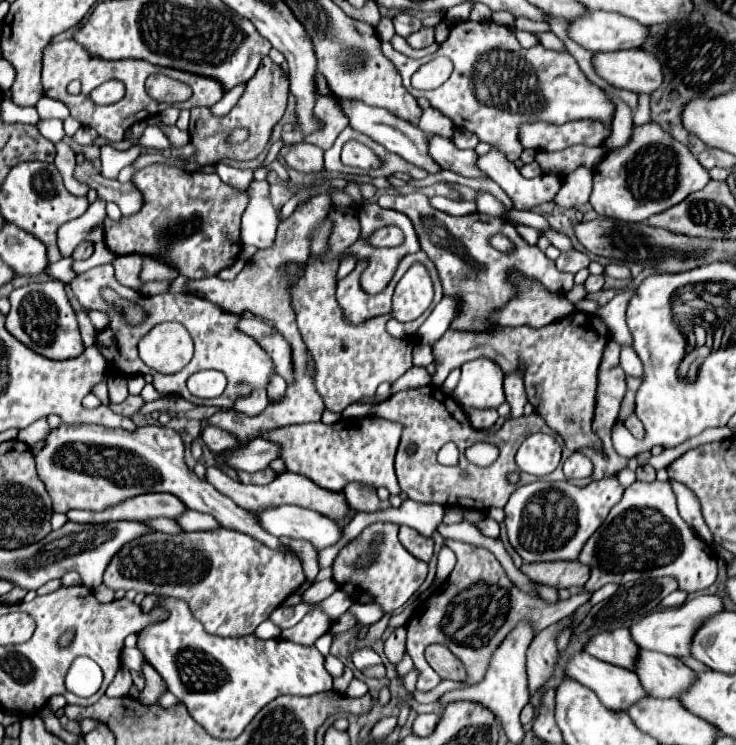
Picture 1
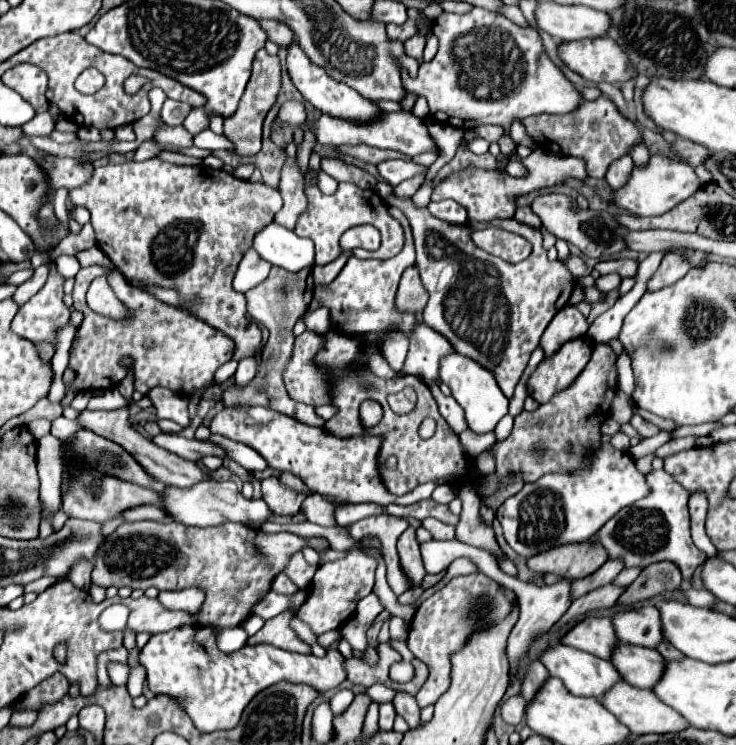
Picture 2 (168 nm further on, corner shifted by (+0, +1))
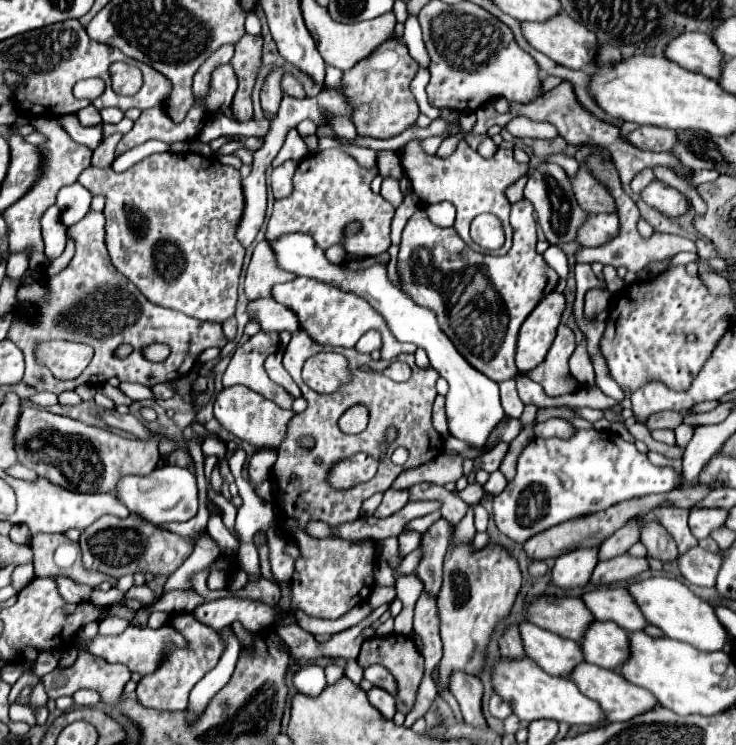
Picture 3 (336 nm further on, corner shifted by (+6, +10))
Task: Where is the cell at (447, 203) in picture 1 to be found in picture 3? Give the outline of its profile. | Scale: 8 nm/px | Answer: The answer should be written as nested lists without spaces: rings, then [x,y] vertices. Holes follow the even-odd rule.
[[[447,201],[431,205],[431,207],[425,207],[425,213],[439,227],[451,227],[453,221],[455,221],[455,207],[451,203],[447,203]]]

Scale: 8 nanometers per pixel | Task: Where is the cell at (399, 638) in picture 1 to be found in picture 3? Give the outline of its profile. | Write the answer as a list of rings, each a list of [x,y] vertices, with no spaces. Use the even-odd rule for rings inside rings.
[[[397,633],[387,635],[387,637],[371,637],[371,639],[367,639],[363,643],[357,661],[359,661],[361,667],[369,667],[373,663],[379,663],[379,665],[387,667],[391,671],[391,675],[395,677],[395,681],[397,681],[397,711],[401,711],[401,713],[407,715],[413,709],[415,697],[417,697],[417,689],[419,689],[419,683],[421,683],[423,673],[425,673],[423,657],[417,651],[413,639],[397,635]]]

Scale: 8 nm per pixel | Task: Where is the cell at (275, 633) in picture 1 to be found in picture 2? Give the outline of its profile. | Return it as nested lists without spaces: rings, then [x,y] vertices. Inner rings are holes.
[[[213,628],[217,632],[217,644],[221,650],[225,652],[235,652],[239,650],[245,642],[247,642],[247,632],[243,628],[237,630],[221,630],[221,628]]]

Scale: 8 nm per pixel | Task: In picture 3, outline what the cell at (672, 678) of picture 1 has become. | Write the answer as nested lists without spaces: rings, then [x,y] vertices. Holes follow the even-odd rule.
[[[597,619],[579,639],[585,661],[603,669],[619,669],[619,665],[627,659],[627,645],[627,633],[619,625]]]

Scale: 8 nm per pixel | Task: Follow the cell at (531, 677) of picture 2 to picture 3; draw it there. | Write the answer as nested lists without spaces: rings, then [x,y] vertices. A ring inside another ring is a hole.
[[[511,625],[511,627],[505,629],[505,633],[499,639],[499,651],[505,657],[523,657],[525,655],[523,647],[521,647],[521,641],[519,641],[517,625]]]

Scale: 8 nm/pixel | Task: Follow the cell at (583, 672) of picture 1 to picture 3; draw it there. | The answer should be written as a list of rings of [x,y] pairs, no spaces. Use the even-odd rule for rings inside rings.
[[[523,621],[519,625],[519,635],[523,641],[525,655],[531,657],[549,675],[567,677],[567,673],[583,661],[579,643],[539,629],[529,621]]]

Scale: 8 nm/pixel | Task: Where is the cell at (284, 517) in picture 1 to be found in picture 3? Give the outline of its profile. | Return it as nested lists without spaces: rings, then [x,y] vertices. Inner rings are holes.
[[[169,463],[155,467],[149,475],[121,477],[113,493],[129,509],[129,513],[139,515],[153,525],[169,523],[169,521],[189,521],[191,517],[195,517],[199,507],[199,492],[195,475],[189,469],[169,465]]]

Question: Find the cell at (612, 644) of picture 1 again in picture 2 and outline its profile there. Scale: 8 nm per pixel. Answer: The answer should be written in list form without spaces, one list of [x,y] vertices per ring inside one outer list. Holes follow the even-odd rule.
[[[585,618],[565,634],[563,644],[595,654],[597,658],[609,660],[619,642],[613,622],[609,618]]]

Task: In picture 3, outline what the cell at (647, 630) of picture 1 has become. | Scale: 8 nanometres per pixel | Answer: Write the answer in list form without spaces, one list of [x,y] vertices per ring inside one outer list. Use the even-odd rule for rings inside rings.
[[[597,587],[583,593],[581,599],[595,619],[613,621],[627,633],[641,631],[647,623],[623,587]]]

